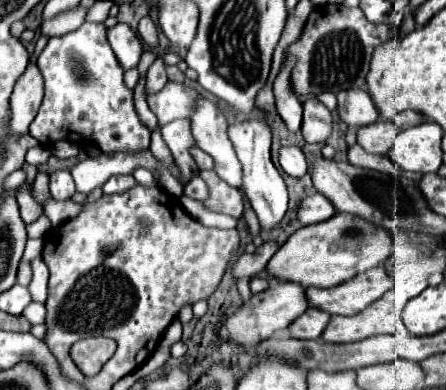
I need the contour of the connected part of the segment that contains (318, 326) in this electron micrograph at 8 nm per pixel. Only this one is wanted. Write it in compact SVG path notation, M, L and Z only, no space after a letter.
M309 307L287 329L289 329L289 335L295 339L319 339L327 323L329 323L329 313Z

